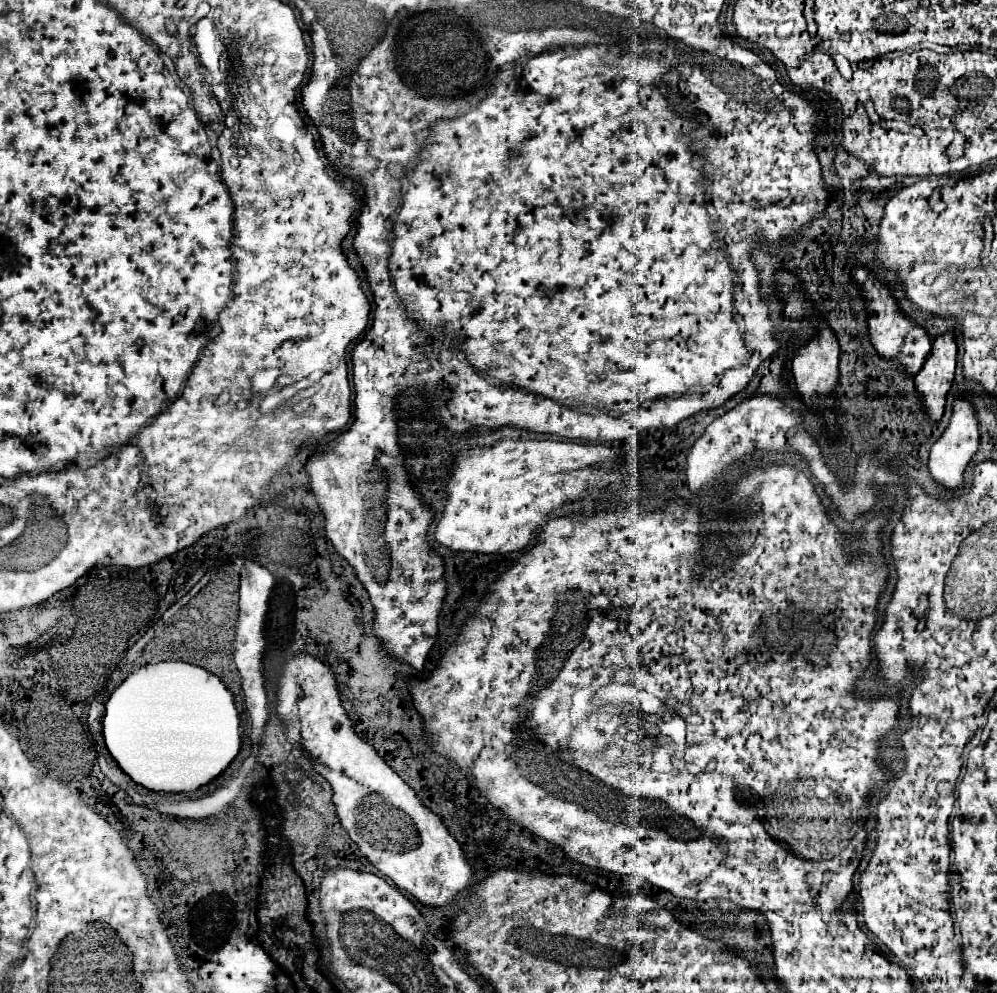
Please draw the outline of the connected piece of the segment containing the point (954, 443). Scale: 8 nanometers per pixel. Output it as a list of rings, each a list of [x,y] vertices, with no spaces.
[[[955,401],[953,407],[953,417],[949,421],[949,427],[941,435],[941,439],[931,447],[929,455],[929,473],[937,485],[949,491],[957,491],[963,485],[963,475],[967,465],[971,463],[973,455],[977,453],[979,447],[979,431],[977,431],[977,419],[973,415],[973,407],[967,401]]]

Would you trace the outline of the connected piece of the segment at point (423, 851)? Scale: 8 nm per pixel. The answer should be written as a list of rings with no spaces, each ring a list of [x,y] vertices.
[[[299,653],[293,659],[287,659],[277,685],[277,715],[287,727],[287,739],[291,743],[301,743],[315,771],[331,783],[333,803],[337,807],[341,825],[359,845],[361,853],[399,889],[411,893],[419,903],[427,907],[451,905],[463,891],[469,889],[469,885],[473,885],[471,865],[467,863],[459,843],[449,835],[441,819],[415,797],[415,791],[365,741],[357,737],[353,723],[341,707],[337,683],[329,667],[307,653]]]

